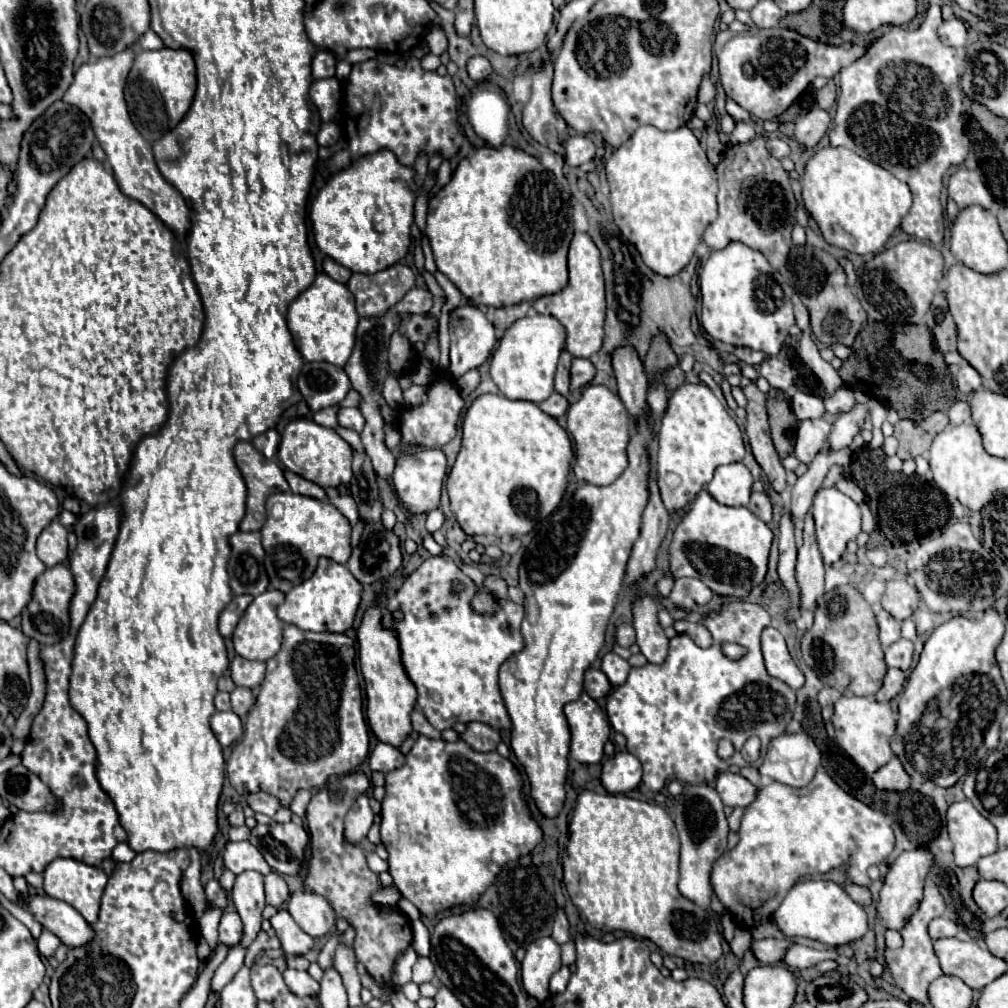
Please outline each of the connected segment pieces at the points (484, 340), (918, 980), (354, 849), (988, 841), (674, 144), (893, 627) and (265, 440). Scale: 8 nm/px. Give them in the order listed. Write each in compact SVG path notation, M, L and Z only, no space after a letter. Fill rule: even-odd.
M462 305L450 315L450 377L456 381L466 371L478 369L496 345L494 325L472 305Z
M932 881L926 883L924 887L924 899L918 907L918 911L906 921L906 925L900 929L902 933L902 947L900 949L884 949L884 963L886 963L886 971L890 973L892 985L900 987L910 999L918 1001L918 1003L928 1003L928 985L942 975L942 969L938 965L938 957L932 949L932 939L928 935L928 923L934 917L940 917L944 913L944 897L940 893L940 889L936 889L936 885L932 885Z
M356 771L330 781L324 789L314 793L306 813L306 823L312 835L312 859L308 865L306 887L324 895L334 907L336 915L346 917L350 925L356 927L356 939L354 939L356 959L366 967L366 971L378 983L388 983L396 957L412 941L412 927L408 917L402 917L402 913L398 913L396 909L384 911L370 903L370 895L378 891L378 875L374 873L374 881L372 881L372 871L366 863L364 851L358 845L344 841L342 821L338 821L338 817L346 813L346 803L350 805L350 801L362 795L368 789L368 785L370 785L368 777L362 771Z
M968 799L952 803L946 821L958 867L972 867L980 857L992 855L998 849L996 827L982 817Z
M684 125L676 131L660 131L656 127L640 127L622 147L606 161L606 177L610 183L612 213L622 235L638 249L642 261L658 275L672 277L680 273L694 257L696 245L710 221L716 219L716 171L700 147L696 135Z
M878 609L876 619L878 619L878 627L880 627L882 647L888 647L888 645L892 645L894 641L898 641L902 637L900 635L900 623L890 613L886 613L884 609Z
M268 429L262 437L260 437L260 451L268 457L268 459L272 459L276 453L278 453L278 443L280 443L280 435L278 435L278 431L276 429Z

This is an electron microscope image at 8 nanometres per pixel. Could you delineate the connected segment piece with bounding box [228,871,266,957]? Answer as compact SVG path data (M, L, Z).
M244 871L236 877L234 889L232 889L232 901L236 905L236 911L240 913L244 921L244 937L240 945L232 947L228 953L236 953L236 957L244 957L246 949L250 947L252 939L260 931L262 923L262 911L266 907L264 903L264 877L256 871Z

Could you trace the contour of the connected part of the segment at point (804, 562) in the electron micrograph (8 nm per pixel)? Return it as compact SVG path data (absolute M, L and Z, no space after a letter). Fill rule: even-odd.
M812 513L806 515L806 523L804 523L804 545L798 549L796 579L800 583L802 611L806 611L816 605L818 597L824 595L824 563L816 543Z

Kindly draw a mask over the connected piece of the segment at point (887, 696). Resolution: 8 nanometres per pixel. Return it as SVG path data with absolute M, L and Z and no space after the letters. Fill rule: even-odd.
M888 669L886 677L884 677L884 685L876 693L876 701L888 703L890 699L894 699L902 691L902 685L904 685L904 673L900 669Z

